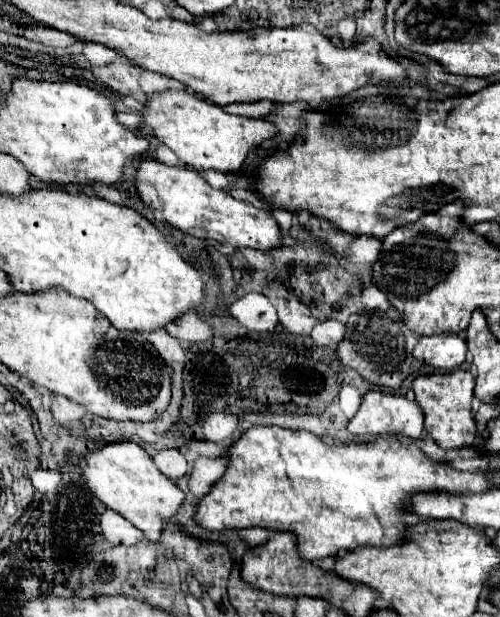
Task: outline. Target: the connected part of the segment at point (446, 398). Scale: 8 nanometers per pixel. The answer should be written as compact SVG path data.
M453 370L447 374L419 376L413 382L415 402L421 406L425 416L425 430L441 448L465 448L473 446L477 438L477 426L471 412L475 378L467 370Z

